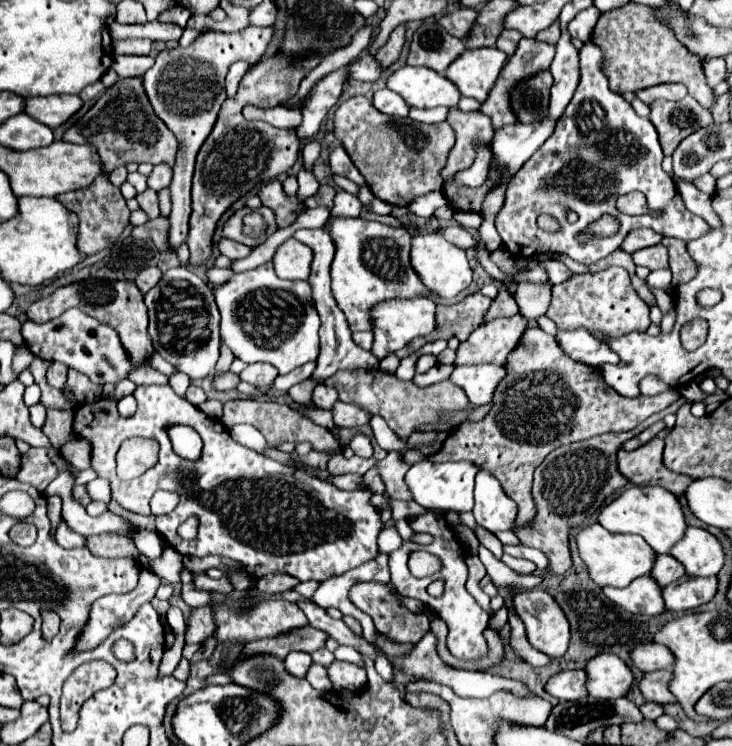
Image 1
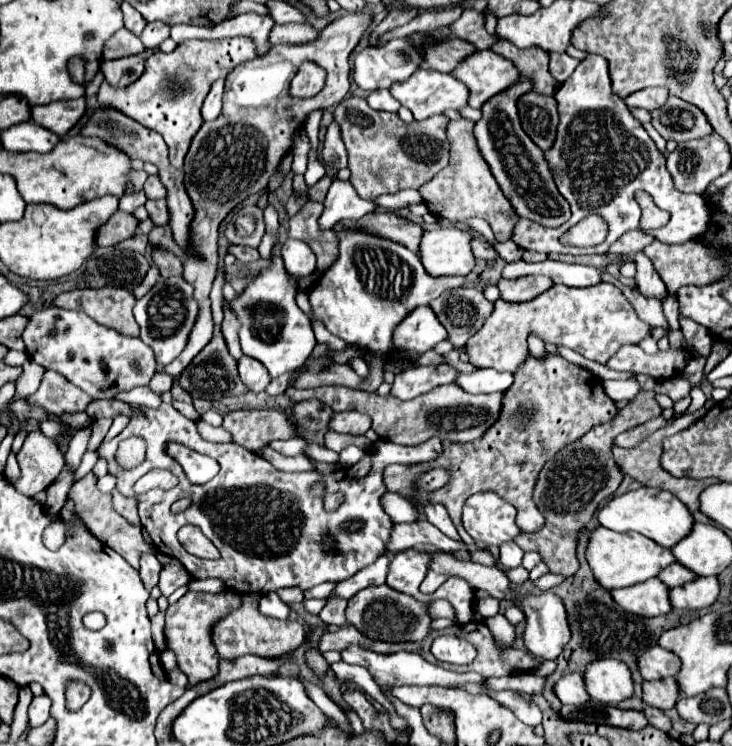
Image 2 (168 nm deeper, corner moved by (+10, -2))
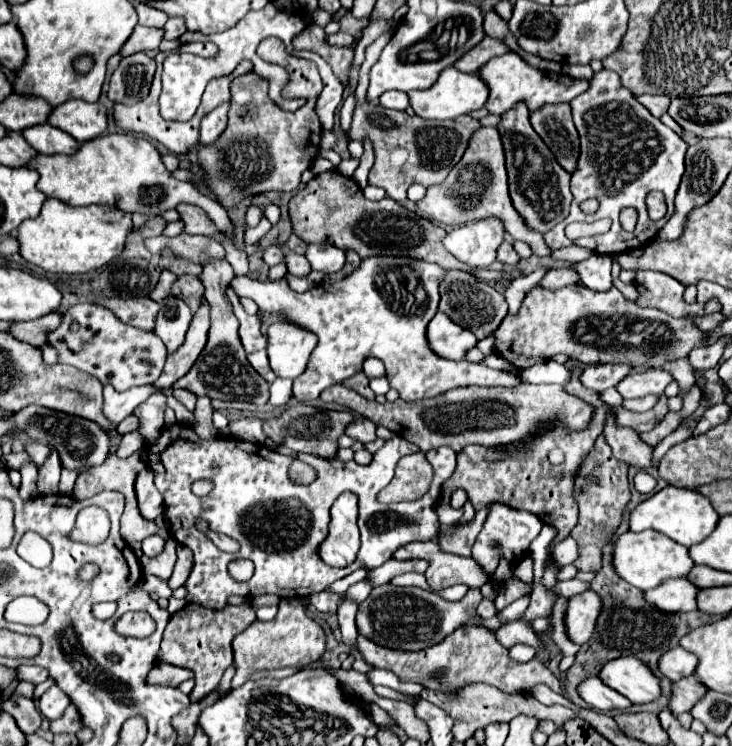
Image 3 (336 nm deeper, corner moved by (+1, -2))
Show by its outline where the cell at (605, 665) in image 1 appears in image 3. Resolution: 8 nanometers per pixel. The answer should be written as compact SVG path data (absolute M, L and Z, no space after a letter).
M633 655L613 659L599 677L633 703L649 703L661 695L661 679Z

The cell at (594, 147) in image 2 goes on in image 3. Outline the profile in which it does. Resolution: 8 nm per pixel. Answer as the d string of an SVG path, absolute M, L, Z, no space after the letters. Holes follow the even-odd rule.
M599 71L593 75L591 79L591 87L575 97L571 101L571 109L573 109L573 121L577 125L579 137L581 137L581 155L579 155L579 171L575 171L575 175L571 177L571 193L573 193L573 203L571 203L571 217L563 223L559 223L557 227L553 227L553 231L549 231L547 235L543 235L545 243L551 249L561 249L561 247L569 247L569 245L577 245L577 247L587 247L593 249L595 253L601 255L617 255L617 253L627 253L639 247L649 245L651 241L655 241L659 229L667 223L667 219L673 215L673 199L679 187L679 181L685 173L685 151L687 151L687 143L675 133L671 131L667 125L661 123L661 119L653 117L635 97L631 91L627 91L621 83L619 77L613 71ZM649 191L661 191L665 195L667 201L667 213L663 219L659 221L651 221L647 215L647 207L645 207L645 197ZM589 197L597 197L599 199L599 211L593 215L587 215L579 209L581 201L587 201ZM625 207L633 207L637 211L637 225L633 229L633 233L625 233L625 229L619 225L619 211ZM603 217L611 219L611 229L603 235L593 235L593 237L579 237L575 241L571 241L569 237L565 237L565 225L569 221L599 221Z

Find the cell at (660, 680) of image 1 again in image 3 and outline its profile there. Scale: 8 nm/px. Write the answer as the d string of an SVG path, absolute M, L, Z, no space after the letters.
M691 675L689 679L681 679L673 685L673 697L669 701L669 709L673 715L681 715L685 711L691 711L693 705L705 697L709 689L697 679L697 675Z

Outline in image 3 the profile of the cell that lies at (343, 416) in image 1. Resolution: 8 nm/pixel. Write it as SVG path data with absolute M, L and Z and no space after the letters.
M355 419L355 423L351 423L351 427L347 429L347 435L355 437L361 443L371 443L377 439L375 423L369 419Z

